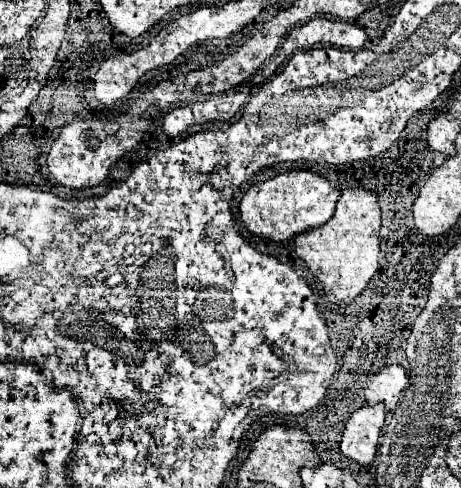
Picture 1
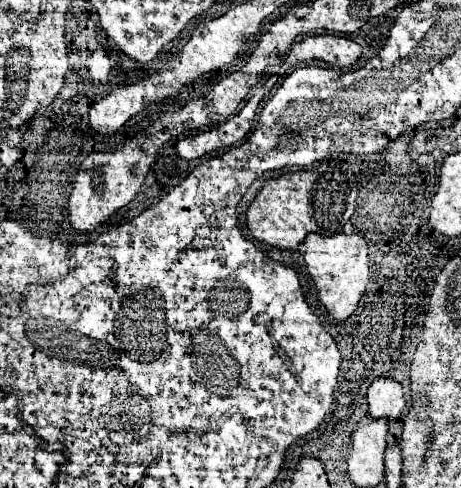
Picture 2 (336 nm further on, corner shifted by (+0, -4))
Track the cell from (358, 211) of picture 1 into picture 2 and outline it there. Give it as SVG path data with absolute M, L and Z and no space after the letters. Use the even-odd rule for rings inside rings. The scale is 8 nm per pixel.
M353 230L351 234L347 232L337 232L333 236L321 236L321 234L307 234L305 242L305 264L307 264L307 270L317 286L317 292L319 292L319 300L321 304L329 310L329 314L337 320L345 320L349 318L355 308L357 308L357 302L359 302L359 296L363 294L363 290L367 290L367 278L369 278L369 242L365 240L365 236L359 232L359 230Z

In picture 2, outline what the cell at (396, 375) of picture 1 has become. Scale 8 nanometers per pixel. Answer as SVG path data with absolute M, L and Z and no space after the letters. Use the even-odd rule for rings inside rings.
M375 378L367 388L367 416L401 416L405 408L405 390L393 378Z

